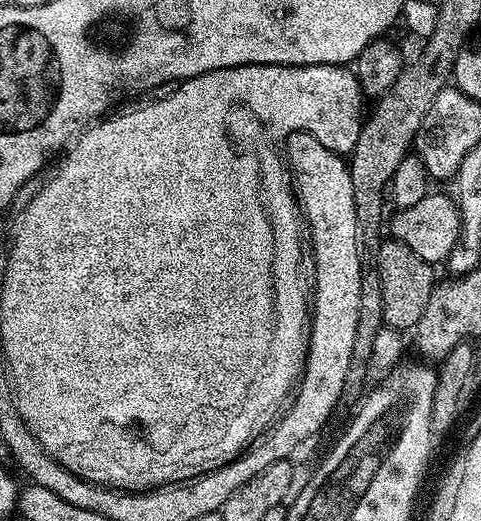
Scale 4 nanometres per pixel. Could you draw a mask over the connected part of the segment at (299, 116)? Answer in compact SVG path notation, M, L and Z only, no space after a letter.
M232 66L217 71L225 74L225 90L229 90L229 98L237 94L274 139L284 140L291 132L302 130L315 136L323 148L331 148L331 152L342 156L352 154L363 122L360 114L363 95L352 69L345 66Z

